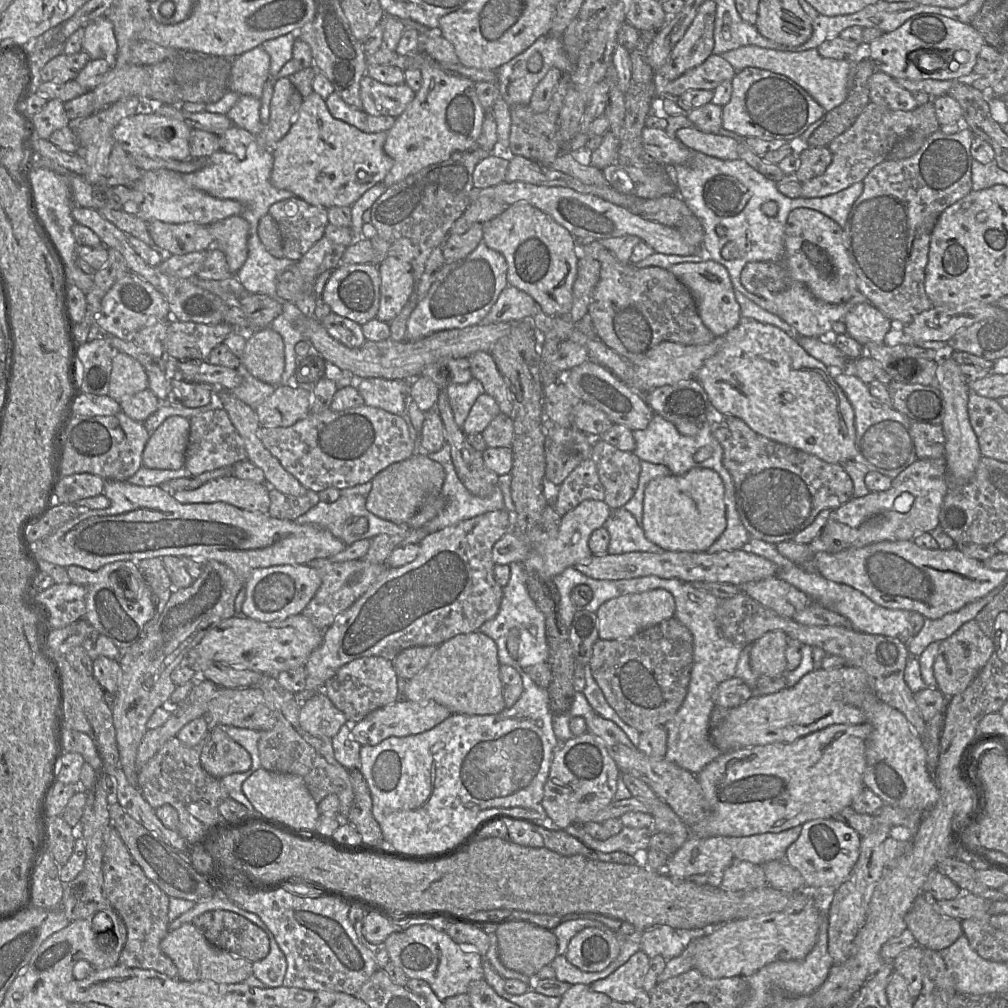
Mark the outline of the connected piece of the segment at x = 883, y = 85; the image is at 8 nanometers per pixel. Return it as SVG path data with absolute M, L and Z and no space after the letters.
M876 70L868 79L870 102L884 106L891 110L911 111L918 107L912 93L901 87L894 78L884 72Z

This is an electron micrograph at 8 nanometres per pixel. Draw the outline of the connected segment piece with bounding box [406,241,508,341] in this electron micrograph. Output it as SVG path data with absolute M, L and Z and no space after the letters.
M483 241L465 258L445 263L426 296L418 301L409 316L406 341L418 341L436 332L481 323L502 290L508 286L507 269L503 255Z

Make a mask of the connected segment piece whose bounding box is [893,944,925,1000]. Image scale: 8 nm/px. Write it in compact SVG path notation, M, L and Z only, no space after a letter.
M914 944L903 950L894 960L893 968L907 981L910 995L915 1000L922 988L920 962L924 953L923 947Z

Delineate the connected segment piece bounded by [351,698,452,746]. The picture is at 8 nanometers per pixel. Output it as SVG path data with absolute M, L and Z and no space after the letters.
M400 698L392 704L374 710L361 721L351 724L351 734L361 746L373 746L392 736L404 737L430 730L451 714L447 707L435 701L414 702Z

